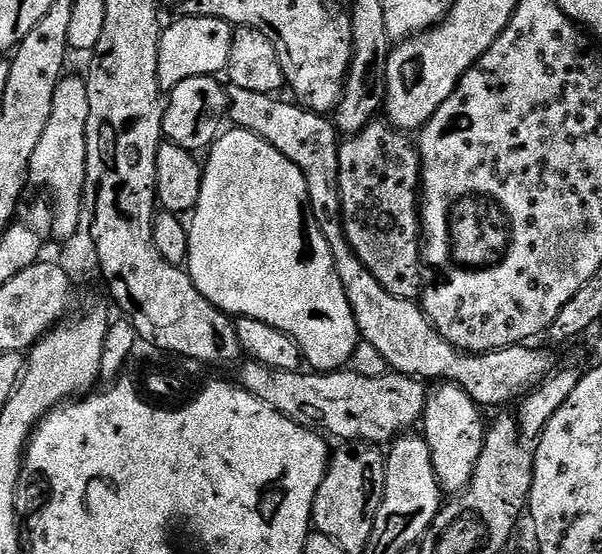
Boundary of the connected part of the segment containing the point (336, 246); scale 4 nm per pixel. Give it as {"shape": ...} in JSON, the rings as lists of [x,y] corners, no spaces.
{"shape":[[[233,86],[228,91],[229,95],[229,108],[227,111],[227,118],[234,127],[250,130],[253,134],[258,134],[263,140],[267,140],[267,144],[271,144],[279,151],[283,156],[287,156],[287,160],[291,160],[291,164],[295,164],[295,168],[299,168],[299,172],[303,172],[303,180],[307,184],[307,196],[309,197],[309,211],[311,216],[315,220],[315,224],[319,228],[319,232],[323,232],[323,240],[327,240],[327,248],[331,248],[331,256],[335,260],[335,272],[339,272],[339,284],[343,284],[343,292],[347,292],[347,304],[351,304],[351,312],[355,316],[355,324],[357,325],[357,332],[360,341],[372,344],[372,346],[379,351],[379,356],[383,356],[383,360],[387,360],[389,370],[398,374],[405,374],[409,378],[415,378],[420,380],[428,380],[427,378],[441,378],[442,383],[450,386],[458,386],[463,388],[463,392],[467,392],[467,396],[471,396],[471,400],[475,400],[477,405],[482,408],[488,408],[488,406],[505,406],[508,402],[516,403],[518,400],[524,399],[526,395],[537,389],[542,382],[545,381],[547,375],[550,373],[551,367],[549,367],[549,358],[541,350],[532,350],[532,345],[522,344],[520,346],[508,346],[502,350],[492,350],[486,354],[468,354],[465,350],[461,350],[457,346],[450,344],[448,340],[440,334],[436,328],[431,324],[431,320],[425,315],[424,309],[416,301],[408,302],[403,300],[399,296],[391,296],[391,292],[387,292],[387,288],[383,288],[379,284],[379,280],[375,280],[375,276],[371,276],[371,272],[367,272],[367,268],[363,268],[363,264],[359,260],[359,256],[355,256],[355,252],[349,247],[349,241],[347,240],[347,232],[345,231],[345,225],[341,219],[341,193],[339,192],[339,152],[341,147],[339,145],[339,135],[336,126],[326,115],[316,114],[310,110],[305,110],[303,107],[294,104],[292,101],[280,102],[280,97],[272,94],[260,94],[259,92],[247,92],[243,88]]]}

